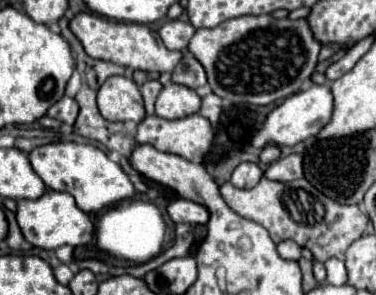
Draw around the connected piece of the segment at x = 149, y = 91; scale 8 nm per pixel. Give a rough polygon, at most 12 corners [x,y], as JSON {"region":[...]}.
{"region":[[145,81],[141,95],[145,113],[155,113],[155,103],[161,87],[159,81]]}

